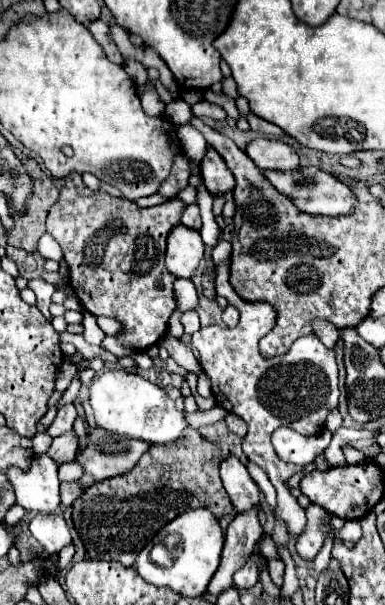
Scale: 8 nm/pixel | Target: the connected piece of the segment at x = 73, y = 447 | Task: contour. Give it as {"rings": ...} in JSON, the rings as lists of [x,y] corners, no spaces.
{"rings":[[[67,432],[63,436],[57,436],[53,438],[49,450],[47,450],[47,456],[51,456],[55,462],[59,464],[65,464],[65,462],[71,462],[75,458],[75,452],[77,452],[77,436],[75,432]]]}

